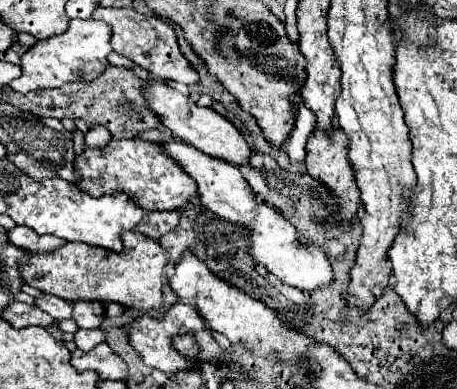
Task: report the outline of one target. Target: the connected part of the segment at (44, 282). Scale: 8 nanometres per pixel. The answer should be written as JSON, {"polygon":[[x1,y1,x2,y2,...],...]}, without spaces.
{"polygon":[[137,231,121,235,123,251,103,251,101,247,87,247,85,243,65,243,63,247,47,253,31,253,27,263,19,267,21,277,31,287,57,295,65,301,91,299,113,301,139,311,161,311,161,269,167,263,167,251,155,241]]}

